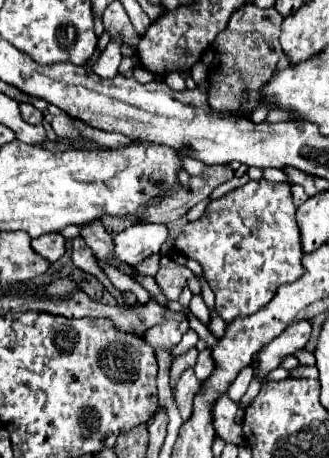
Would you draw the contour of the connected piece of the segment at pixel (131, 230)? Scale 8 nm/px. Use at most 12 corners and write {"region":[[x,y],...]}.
{"region":[[132,224],[116,236],[104,262],[136,266],[158,254],[168,228]]}

